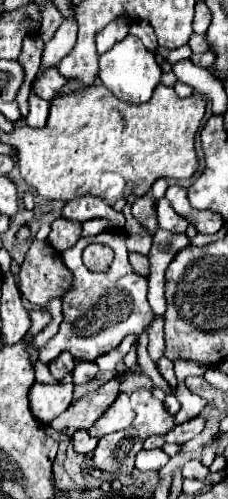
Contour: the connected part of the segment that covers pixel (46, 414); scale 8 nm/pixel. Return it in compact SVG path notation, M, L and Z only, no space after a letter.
M34 384L30 388L30 410L42 424L50 424L72 402L74 384Z

